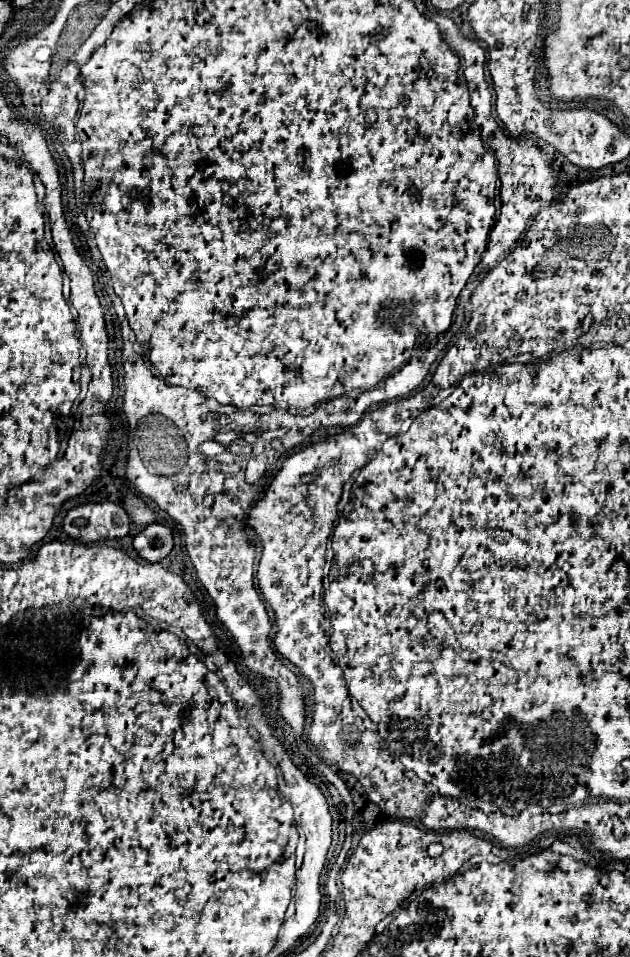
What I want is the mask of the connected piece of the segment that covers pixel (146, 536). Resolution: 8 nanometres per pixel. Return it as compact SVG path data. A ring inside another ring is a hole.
M160 523L148 525L144 531L140 531L134 537L136 553L150 563L162 561L170 553L172 545L174 545L172 543L172 529L166 525L160 525Z

